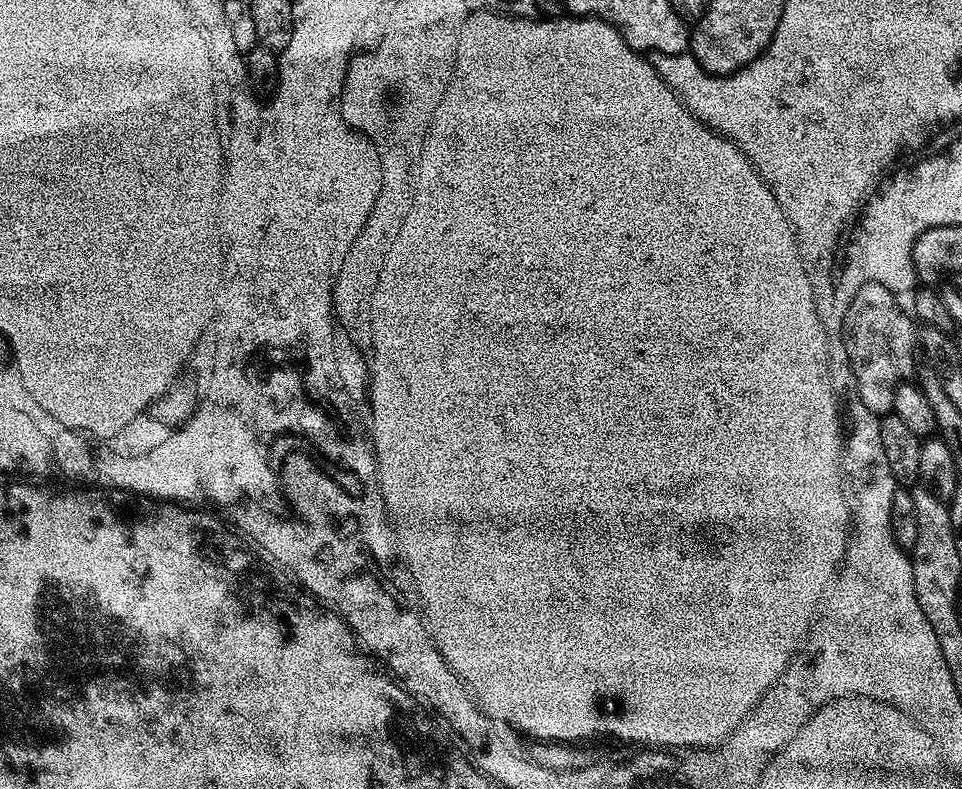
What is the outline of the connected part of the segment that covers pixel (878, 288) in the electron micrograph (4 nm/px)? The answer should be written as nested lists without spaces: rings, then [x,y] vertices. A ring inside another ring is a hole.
[[[874,283],[862,286],[854,294],[850,310],[846,310],[842,329],[844,355],[848,357],[850,376],[856,379],[855,395],[877,414],[892,412],[897,388],[911,381],[917,371],[918,328],[913,317],[907,311],[904,313],[896,300],[899,300],[897,293],[886,286]]]

